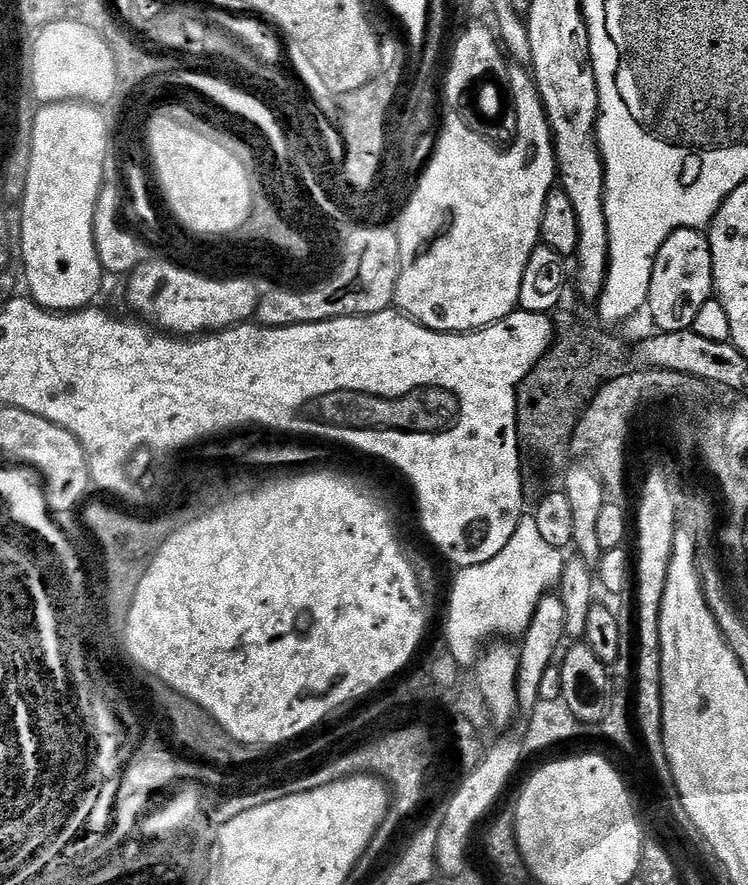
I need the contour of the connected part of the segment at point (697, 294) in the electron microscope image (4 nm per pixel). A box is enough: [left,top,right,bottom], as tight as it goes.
[647,228,713,333]

